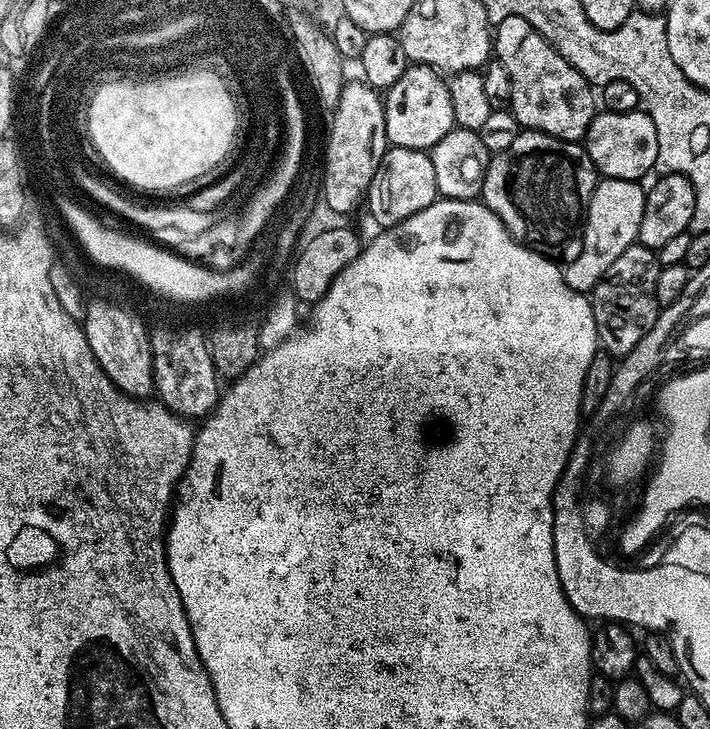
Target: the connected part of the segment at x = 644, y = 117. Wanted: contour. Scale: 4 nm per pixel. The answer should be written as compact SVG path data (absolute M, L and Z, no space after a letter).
M643 110L634 112L597 111L582 143L588 152L590 162L605 180L634 180L638 182L644 174L656 168L658 130L654 130L654 122Z

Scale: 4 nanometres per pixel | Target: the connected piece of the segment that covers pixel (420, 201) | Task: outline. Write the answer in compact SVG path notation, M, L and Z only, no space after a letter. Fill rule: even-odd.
M388 146L383 149L380 165L374 170L374 178L368 187L366 209L377 229L393 228L398 222L410 218L410 214L418 214L418 210L426 210L426 206L433 204L438 199L437 186L434 162L427 151Z

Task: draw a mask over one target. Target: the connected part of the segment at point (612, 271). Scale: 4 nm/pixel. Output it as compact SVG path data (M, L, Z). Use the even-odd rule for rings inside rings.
M637 242L618 256L598 286L592 289L590 299L597 337L603 349L613 357L623 358L653 328L660 309L656 302L660 269L657 253Z

